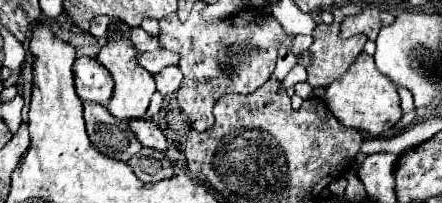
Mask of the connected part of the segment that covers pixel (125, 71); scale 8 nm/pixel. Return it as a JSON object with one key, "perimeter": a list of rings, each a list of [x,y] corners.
{"perimeter":[[[114,35],[108,39],[108,43],[102,47],[102,51],[98,53],[98,61],[110,71],[112,79],[114,79],[114,93],[106,105],[106,109],[110,111],[110,115],[114,115],[120,121],[130,121],[130,119],[142,119],[146,115],[150,97],[156,91],[154,79],[150,73],[146,73],[146,69],[142,69],[136,61],[138,51],[130,45],[128,39],[122,39],[120,35]]]}

